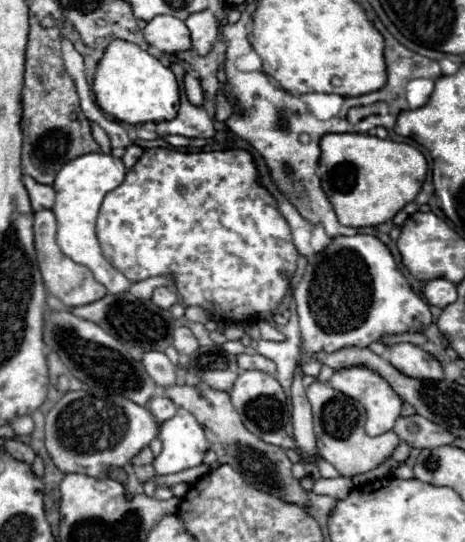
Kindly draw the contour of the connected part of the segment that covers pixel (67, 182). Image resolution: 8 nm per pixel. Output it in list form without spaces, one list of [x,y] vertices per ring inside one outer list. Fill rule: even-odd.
[[[89,153],[83,157],[77,157],[75,161],[69,161],[55,177],[53,189],[57,191],[55,197],[55,207],[53,213],[57,217],[59,225],[59,249],[71,257],[75,263],[87,265],[93,273],[93,277],[107,287],[109,293],[127,293],[133,281],[129,281],[119,269],[115,269],[101,253],[97,235],[95,235],[95,223],[97,223],[97,213],[103,203],[103,197],[119,187],[125,179],[125,165],[121,159],[107,155],[107,153]]]

